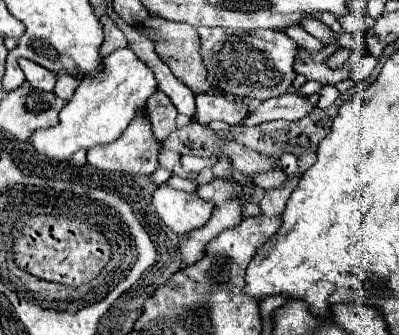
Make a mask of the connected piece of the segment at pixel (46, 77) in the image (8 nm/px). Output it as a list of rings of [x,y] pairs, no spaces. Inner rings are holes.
[[[18,59],[18,65],[24,71],[26,81],[34,89],[40,89],[40,91],[52,91],[54,89],[56,75],[52,71],[48,71],[46,67],[42,67],[42,65],[38,65],[38,63],[30,61],[30,59]]]

